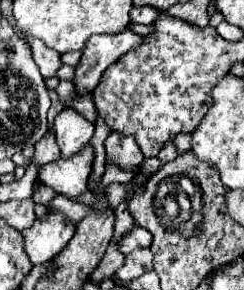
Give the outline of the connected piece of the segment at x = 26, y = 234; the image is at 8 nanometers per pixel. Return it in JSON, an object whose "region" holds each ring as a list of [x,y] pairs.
{"region":[[[47,208],[43,218],[35,218],[31,228],[25,228],[21,234],[25,238],[25,252],[33,264],[49,262],[75,234],[75,224],[65,220],[59,210]]]}

